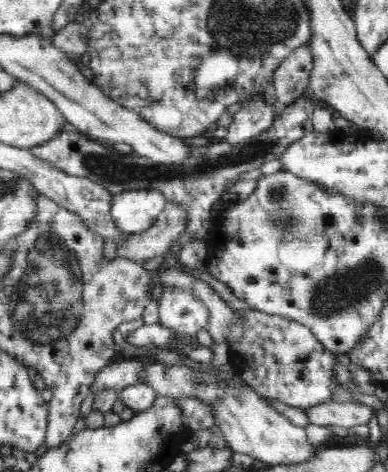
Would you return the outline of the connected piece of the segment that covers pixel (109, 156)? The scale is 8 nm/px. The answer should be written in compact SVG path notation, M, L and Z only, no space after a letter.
M302 95L299 99L290 106L287 105L279 109L279 115L274 119L274 122L261 133L237 143L237 145L231 145L226 141L220 142L218 140L211 141L204 150L196 152L196 155L187 157L187 161L181 164L165 165L162 163L155 163L147 157L135 154L121 153L113 149L108 144L100 141L94 141L87 137L83 133L74 132L61 132L57 133L53 139L41 143L41 145L35 145L29 147L29 150L33 152L39 159L49 162L51 165L62 169L65 173L76 175L79 177L86 177L90 181L99 183L102 187L105 187L113 195L123 193L131 190L157 190L161 192L167 202L173 202L177 204L183 204L187 208L187 225L183 237L186 233L192 233L192 237L197 240L207 240L212 234L212 222L213 219L210 216L210 209L213 207L216 201L220 199L222 192L234 181L238 180L241 173L245 171L251 171L255 168L260 168L261 165L267 163L267 161L273 161L273 159L279 159L281 153L298 139L305 137L305 134L314 131L312 115L315 106L311 104L311 97Z

